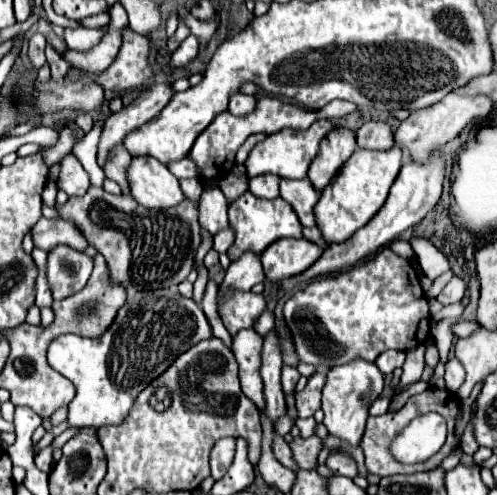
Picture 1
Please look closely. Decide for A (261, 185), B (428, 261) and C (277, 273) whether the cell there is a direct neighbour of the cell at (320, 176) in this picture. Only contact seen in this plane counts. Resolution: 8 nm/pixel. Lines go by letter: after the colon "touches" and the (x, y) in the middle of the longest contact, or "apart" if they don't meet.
A: apart
B: apart
C: apart

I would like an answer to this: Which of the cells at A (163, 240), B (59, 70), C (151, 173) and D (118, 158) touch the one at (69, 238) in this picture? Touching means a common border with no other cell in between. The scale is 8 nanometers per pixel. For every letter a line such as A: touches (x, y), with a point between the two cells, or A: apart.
A: touches (76, 228)
B: apart
C: apart
D: apart

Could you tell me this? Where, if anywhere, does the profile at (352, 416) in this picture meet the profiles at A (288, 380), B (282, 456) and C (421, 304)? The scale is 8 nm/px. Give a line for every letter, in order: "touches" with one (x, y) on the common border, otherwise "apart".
A: apart
B: apart
C: touches (350, 361)

